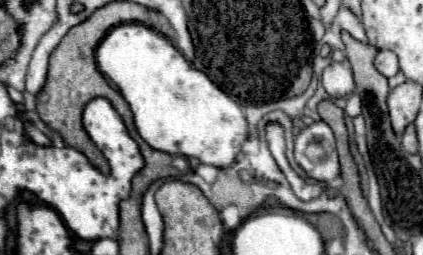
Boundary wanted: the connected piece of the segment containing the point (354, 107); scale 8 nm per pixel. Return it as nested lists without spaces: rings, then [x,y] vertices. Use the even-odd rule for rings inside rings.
[[[356,92],[350,96],[350,100],[348,100],[348,104],[346,104],[344,112],[346,112],[346,114],[350,114],[352,118],[354,118],[354,116],[358,116],[358,114],[361,114],[362,99],[358,94],[356,94]]]

